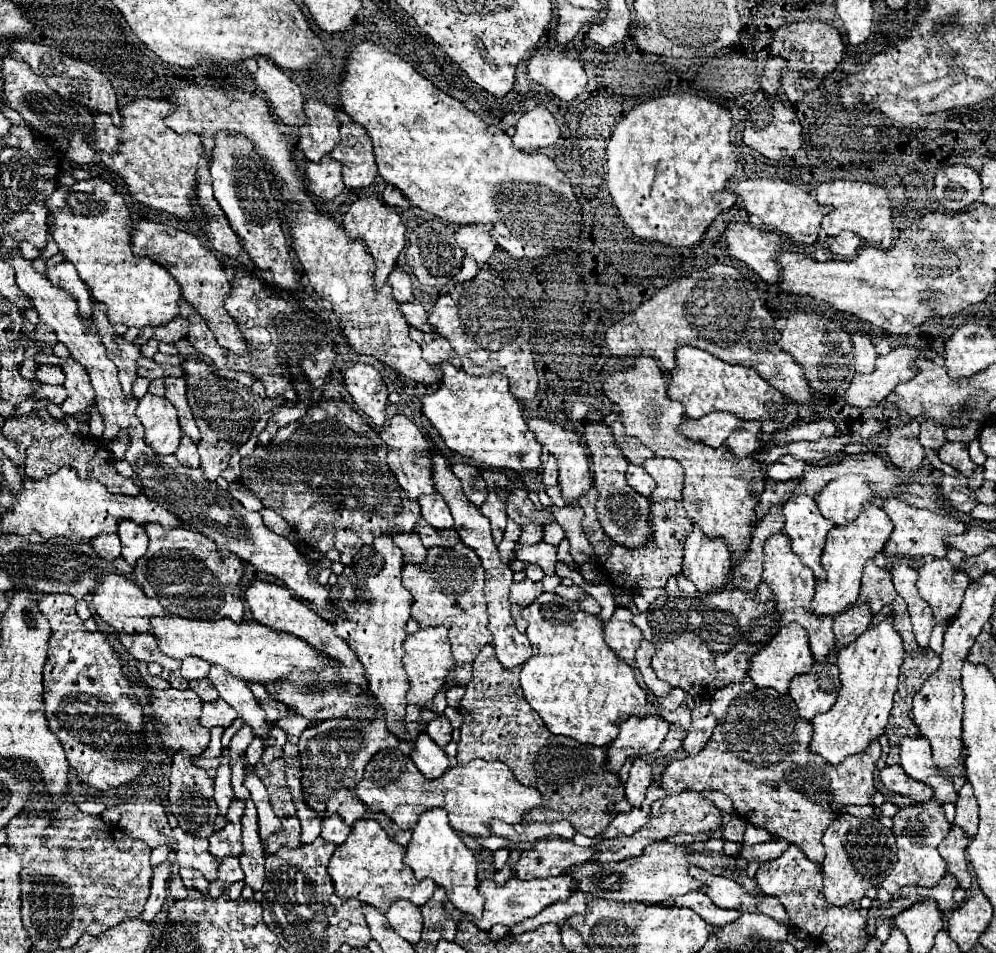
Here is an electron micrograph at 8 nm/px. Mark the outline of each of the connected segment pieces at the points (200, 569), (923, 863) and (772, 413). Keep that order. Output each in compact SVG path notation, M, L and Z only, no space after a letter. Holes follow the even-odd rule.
M148 523L144 529L148 533L150 547L148 553L136 563L134 579L148 597L158 599L168 613L186 619L218 621L228 617L236 623L244 619L244 597L240 587L244 565L238 557L222 557L214 541L192 531L190 527L166 531L158 523Z
M934 799L928 803L918 803L914 807L900 809L894 817L894 837L898 845L898 863L882 883L882 887L888 893L898 893L898 889L906 887L908 883L922 885L922 887L934 887L946 873L946 863L938 853L938 843L946 837L950 825L944 817L944 807L938 805Z
M680 347L676 351L676 361L678 371L670 381L668 395L684 405L684 415L688 419L698 419L712 411L728 411L744 421L754 419L760 423L768 423L768 427L760 429L762 435L772 435L798 423L796 405L788 403L776 389L766 385L766 381L754 369L724 363L710 353L692 347ZM696 355L700 357L696 359Z

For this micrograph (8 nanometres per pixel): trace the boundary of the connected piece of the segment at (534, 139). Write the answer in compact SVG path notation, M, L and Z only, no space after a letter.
M538 105L520 117L512 141L520 151L536 151L544 147L554 147L558 137L560 131L554 121L554 115L544 105Z

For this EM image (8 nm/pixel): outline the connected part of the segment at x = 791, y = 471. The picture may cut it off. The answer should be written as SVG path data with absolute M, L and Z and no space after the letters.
M784 455L776 463L766 467L766 475L772 481L792 481L792 479L800 479L802 477L804 467L806 467L804 461L798 461L792 455Z

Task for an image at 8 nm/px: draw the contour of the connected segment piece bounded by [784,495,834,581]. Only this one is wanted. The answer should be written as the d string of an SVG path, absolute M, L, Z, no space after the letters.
M806 495L792 497L784 503L784 517L784 533L790 537L794 553L802 559L804 565L808 565L814 571L816 581L824 581L820 555L824 549L826 535L834 527L834 523L822 517L822 513L816 507L816 501Z

